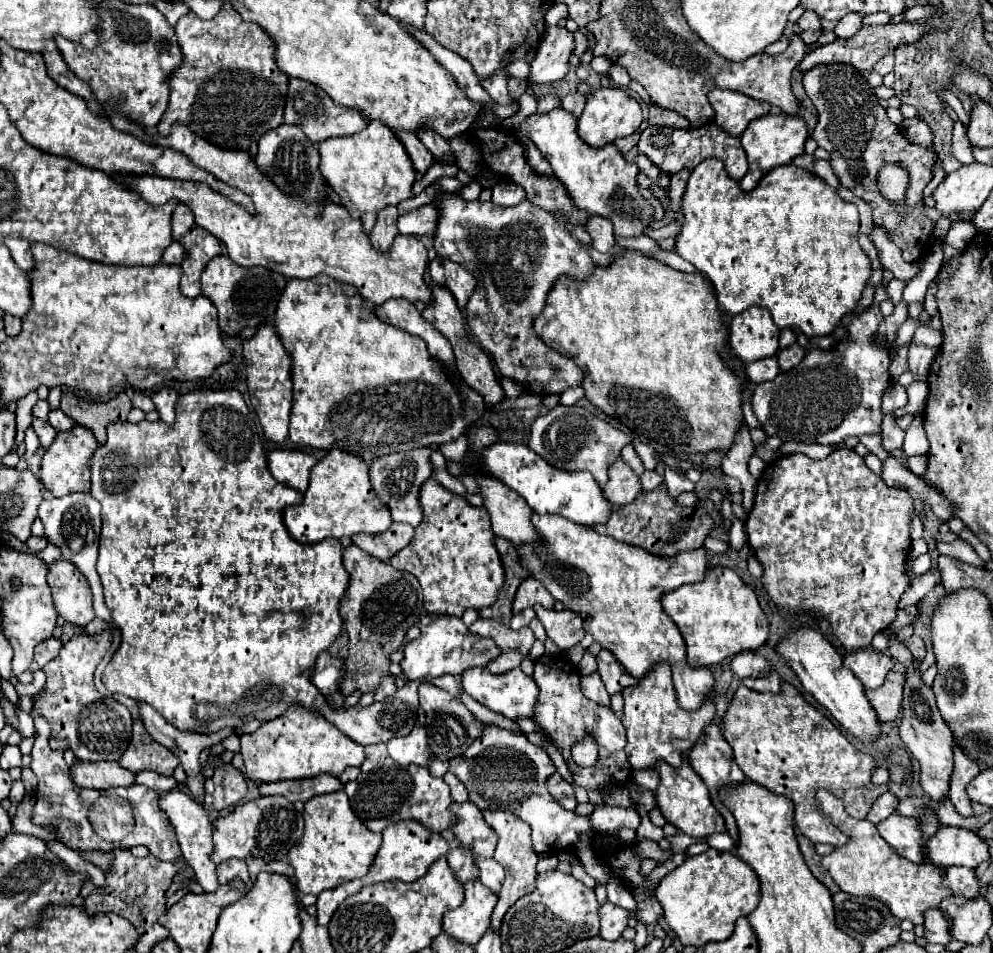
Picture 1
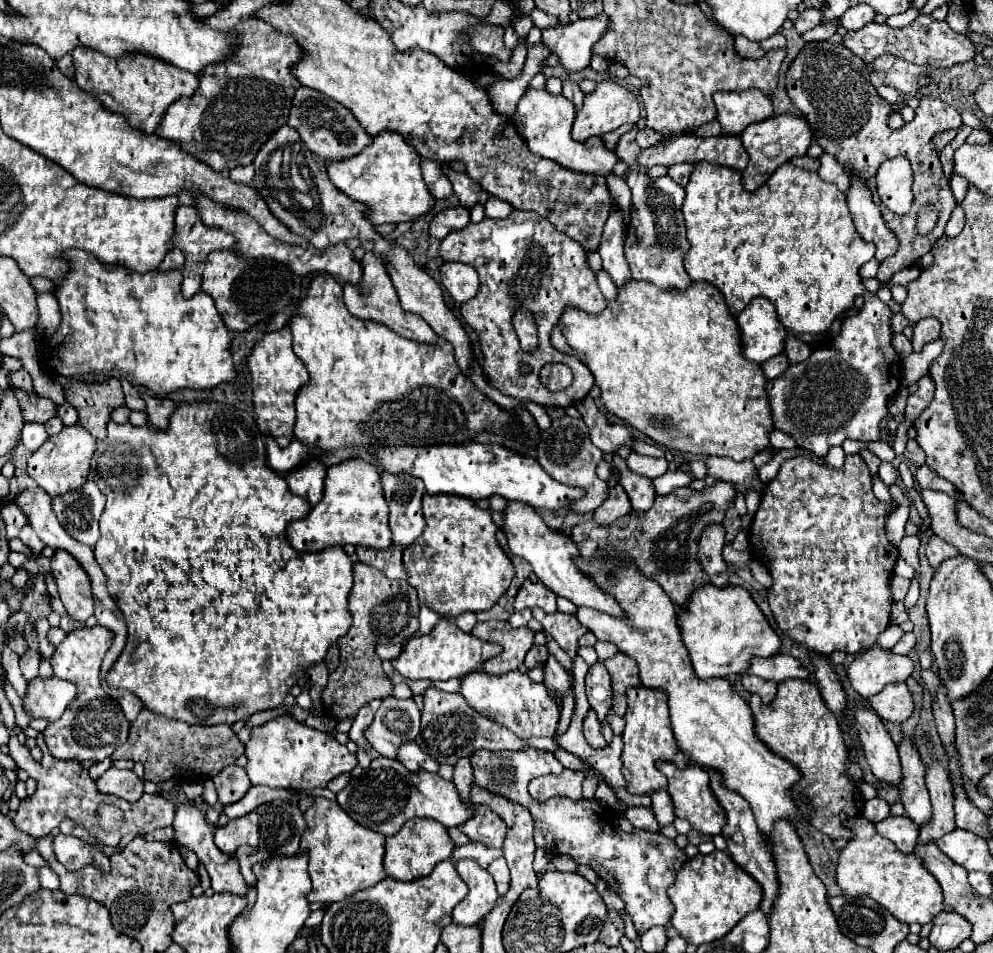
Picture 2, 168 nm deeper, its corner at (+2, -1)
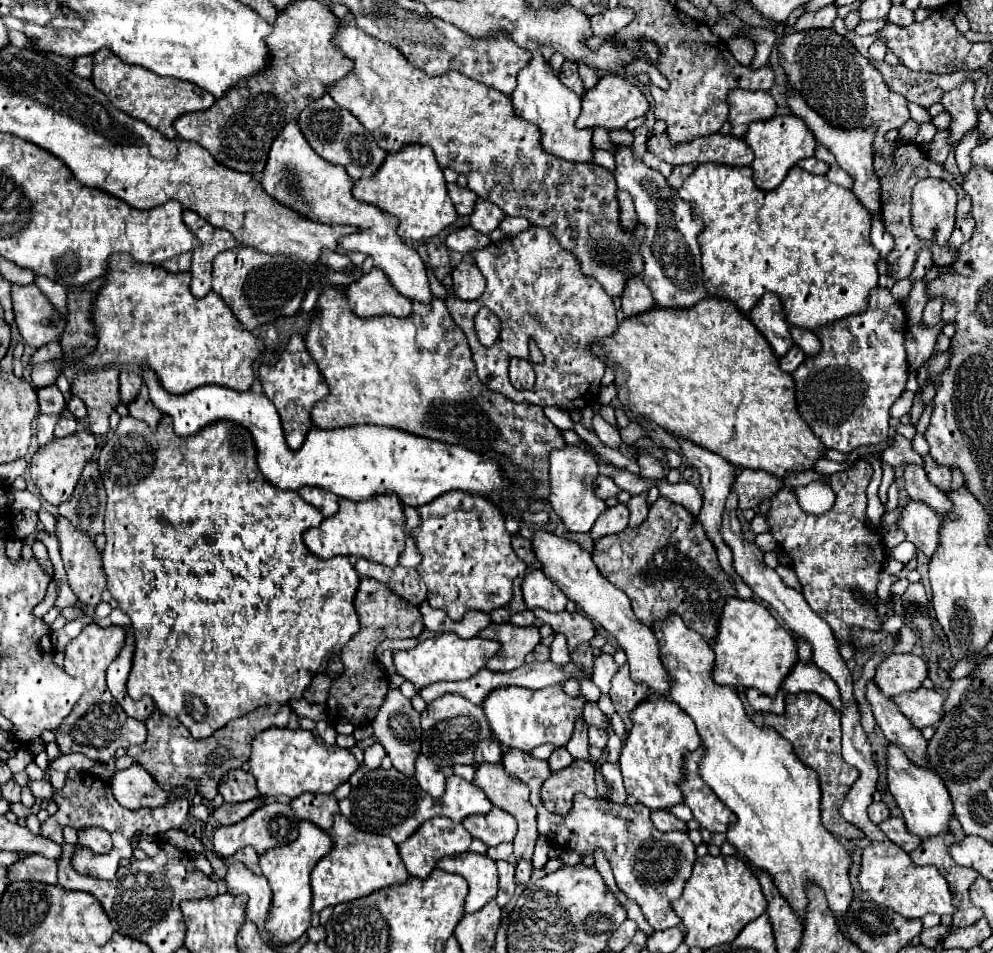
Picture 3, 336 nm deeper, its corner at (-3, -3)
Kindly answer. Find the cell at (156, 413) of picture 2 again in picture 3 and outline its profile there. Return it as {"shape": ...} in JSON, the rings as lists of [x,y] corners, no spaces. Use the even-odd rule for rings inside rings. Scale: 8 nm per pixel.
{"shape":[[[142,385],[138,399],[134,399],[132,403],[128,403],[128,409],[130,409],[132,417],[148,423],[150,427],[158,427],[158,423],[162,419],[162,413],[154,407],[154,403],[148,397],[148,387],[146,385]]]}

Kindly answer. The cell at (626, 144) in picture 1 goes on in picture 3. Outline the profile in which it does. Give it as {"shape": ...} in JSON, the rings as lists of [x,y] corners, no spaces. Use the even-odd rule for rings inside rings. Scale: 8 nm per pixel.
{"shape":[[[616,129],[616,131],[610,131],[610,141],[612,141],[614,145],[630,147],[632,141],[634,141],[634,137],[632,137],[632,133],[630,133],[628,129]]]}

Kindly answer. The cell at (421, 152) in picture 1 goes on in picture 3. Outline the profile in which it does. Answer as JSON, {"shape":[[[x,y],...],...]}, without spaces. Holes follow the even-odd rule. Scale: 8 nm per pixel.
{"shape":[[[448,183],[448,195],[456,207],[456,211],[460,215],[470,215],[472,207],[474,207],[474,201],[476,201],[476,193],[472,193],[470,189],[464,189],[464,187],[458,187],[456,183]]]}

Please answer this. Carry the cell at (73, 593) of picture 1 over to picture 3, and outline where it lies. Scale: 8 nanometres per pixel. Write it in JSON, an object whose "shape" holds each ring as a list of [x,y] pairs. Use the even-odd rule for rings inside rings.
{"shape":[[[58,519],[56,523],[56,537],[60,543],[60,553],[62,553],[62,561],[64,561],[64,569],[68,573],[68,581],[70,581],[70,589],[74,591],[74,595],[78,597],[78,601],[82,605],[100,605],[102,603],[102,589],[106,587],[106,577],[102,573],[102,561],[100,555],[94,547],[94,541],[88,539],[88,535],[84,535],[82,531],[74,531],[72,523],[68,523],[68,519]]]}

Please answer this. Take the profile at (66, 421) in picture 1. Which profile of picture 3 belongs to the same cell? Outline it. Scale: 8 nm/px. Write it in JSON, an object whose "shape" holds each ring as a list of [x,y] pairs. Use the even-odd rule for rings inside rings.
{"shape":[[[72,397],[66,407],[68,407],[68,411],[70,411],[74,417],[78,417],[78,419],[84,419],[84,417],[86,417],[86,405],[84,405],[78,397]]]}

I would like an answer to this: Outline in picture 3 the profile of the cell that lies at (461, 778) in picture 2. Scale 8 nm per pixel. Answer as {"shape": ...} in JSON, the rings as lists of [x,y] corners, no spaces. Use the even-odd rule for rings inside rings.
{"shape":[[[482,741],[474,753],[474,761],[476,765],[480,763],[498,763],[500,761],[500,755],[502,755],[502,749],[498,745],[498,741]]]}

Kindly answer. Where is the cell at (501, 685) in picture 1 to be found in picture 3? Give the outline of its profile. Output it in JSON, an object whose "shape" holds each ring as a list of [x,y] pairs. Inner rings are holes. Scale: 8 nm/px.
{"shape":[[[550,685],[538,691],[526,687],[498,687],[484,699],[482,709],[488,717],[492,733],[502,745],[532,751],[542,743],[564,747],[574,731],[574,719],[582,715],[584,701],[586,699],[582,697],[568,697],[562,691],[562,685]]]}

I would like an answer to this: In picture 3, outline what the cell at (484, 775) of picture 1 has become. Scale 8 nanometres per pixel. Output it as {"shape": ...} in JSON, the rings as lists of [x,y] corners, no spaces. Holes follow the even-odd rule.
{"shape":[[[508,749],[502,753],[502,765],[508,775],[518,779],[530,789],[530,803],[538,809],[538,831],[558,849],[572,849],[578,855],[594,855],[596,849],[610,861],[616,885],[626,893],[628,899],[638,903],[644,919],[654,931],[664,931],[680,925],[680,917],[670,907],[670,899],[676,899],[686,881],[692,875],[696,861],[696,847],[684,831],[662,833],[650,821],[648,807],[636,803],[634,807],[618,805],[608,799],[590,799],[584,793],[576,795],[568,815],[556,815],[544,809],[540,803],[540,785],[552,775],[548,761],[534,759],[526,751]]]}

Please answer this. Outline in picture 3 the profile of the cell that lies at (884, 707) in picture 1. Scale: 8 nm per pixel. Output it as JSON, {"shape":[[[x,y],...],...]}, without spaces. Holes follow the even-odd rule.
{"shape":[[[920,687],[916,691],[904,691],[892,697],[892,703],[904,717],[908,717],[908,721],[914,727],[922,729],[926,725],[936,725],[940,721],[944,695],[940,695],[936,689]]]}

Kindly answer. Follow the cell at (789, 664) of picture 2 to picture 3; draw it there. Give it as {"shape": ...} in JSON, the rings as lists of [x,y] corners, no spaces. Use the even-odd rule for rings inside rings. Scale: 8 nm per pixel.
{"shape":[[[796,637],[796,641],[797,646],[800,647],[798,661],[792,667],[792,671],[786,675],[786,679],[782,681],[782,687],[790,693],[802,693],[802,691],[816,693],[816,695],[828,699],[828,703],[832,703],[832,707],[840,709],[840,693],[836,691],[836,683],[832,683],[828,673],[820,671],[812,663],[808,643],[804,643],[804,639],[801,637]]]}

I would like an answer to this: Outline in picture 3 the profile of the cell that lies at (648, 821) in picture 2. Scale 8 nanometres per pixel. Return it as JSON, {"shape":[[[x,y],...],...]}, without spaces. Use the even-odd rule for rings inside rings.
{"shape":[[[666,809],[664,811],[652,811],[650,817],[652,817],[654,827],[664,831],[664,833],[668,833],[668,831],[686,831],[686,825],[680,819],[676,819],[674,815],[670,815]]]}

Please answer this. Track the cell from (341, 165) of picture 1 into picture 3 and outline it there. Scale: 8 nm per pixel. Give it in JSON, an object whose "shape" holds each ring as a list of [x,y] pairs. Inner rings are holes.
{"shape":[[[406,145],[396,153],[388,153],[374,175],[354,181],[352,195],[358,201],[392,213],[398,219],[396,231],[406,243],[422,243],[456,221],[456,209],[446,193],[442,167],[436,163],[432,149],[424,145]]]}

